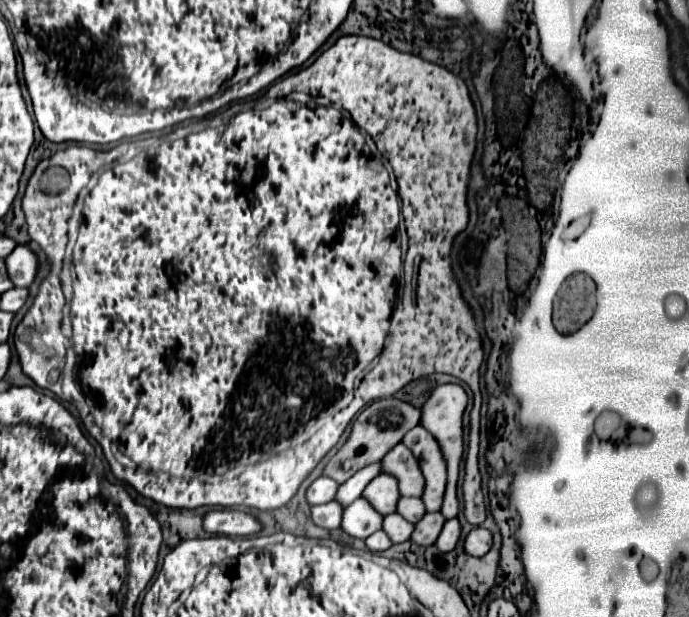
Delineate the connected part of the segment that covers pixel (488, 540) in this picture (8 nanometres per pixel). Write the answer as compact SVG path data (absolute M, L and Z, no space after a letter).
M485 527L473 529L465 539L465 551L473 557L483 557L493 547L493 533Z

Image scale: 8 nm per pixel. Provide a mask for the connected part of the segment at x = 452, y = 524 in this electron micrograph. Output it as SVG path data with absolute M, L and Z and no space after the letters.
M449 519L445 523L445 527L443 527L443 531L441 531L441 535L439 535L435 545L437 545L439 551L449 553L449 551L453 551L457 547L459 537L461 537L461 523L457 519Z

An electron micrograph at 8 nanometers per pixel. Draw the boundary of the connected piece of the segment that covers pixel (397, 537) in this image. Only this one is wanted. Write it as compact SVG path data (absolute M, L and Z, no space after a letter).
M387 515L383 521L383 531L391 537L393 543L405 543L413 535L413 523L405 521L401 515Z

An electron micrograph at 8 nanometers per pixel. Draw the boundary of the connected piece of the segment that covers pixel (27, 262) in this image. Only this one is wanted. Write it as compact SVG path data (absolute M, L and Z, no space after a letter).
M19 245L9 257L5 257L5 263L9 277L17 287L25 287L35 281L39 271L39 259L27 245Z

